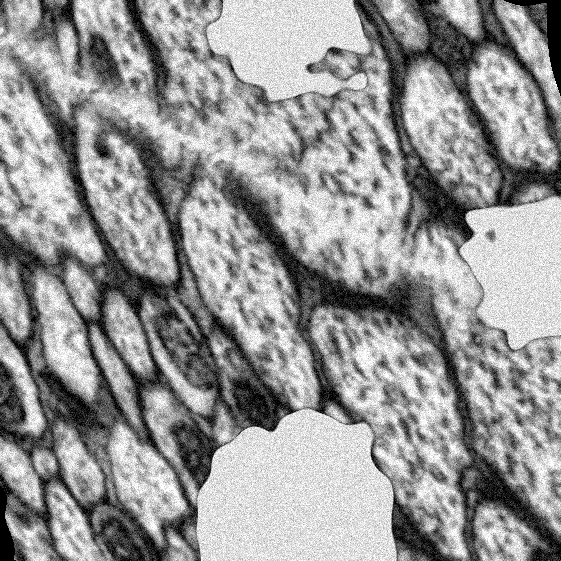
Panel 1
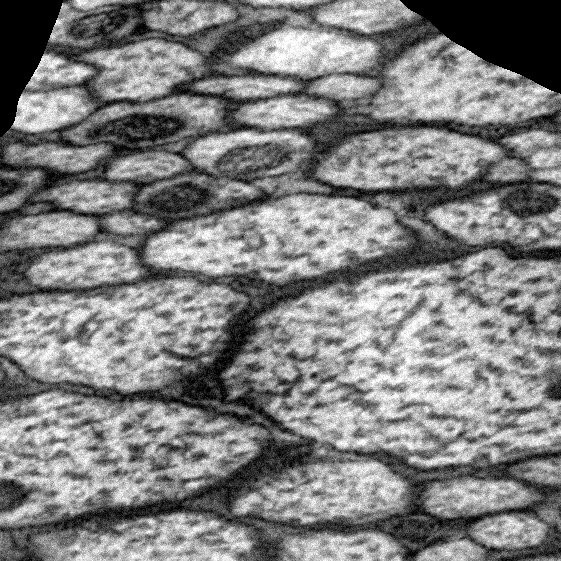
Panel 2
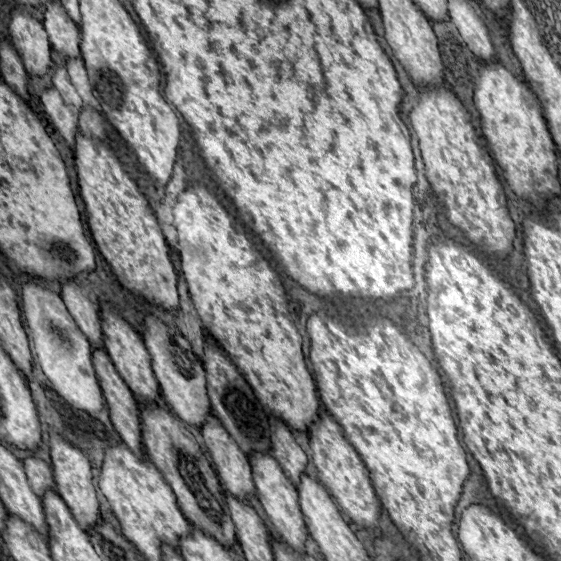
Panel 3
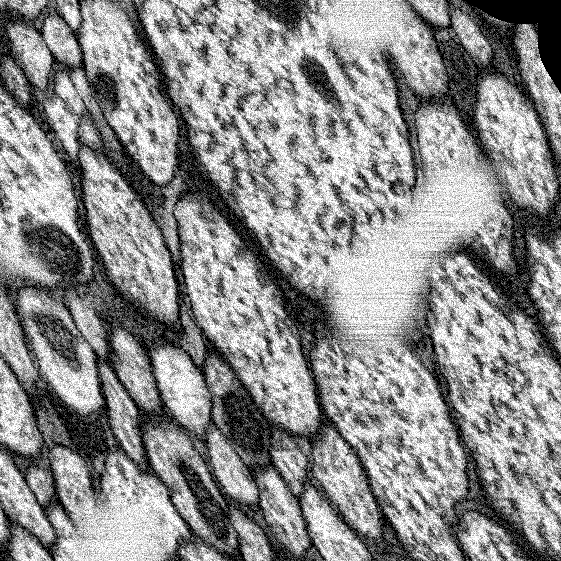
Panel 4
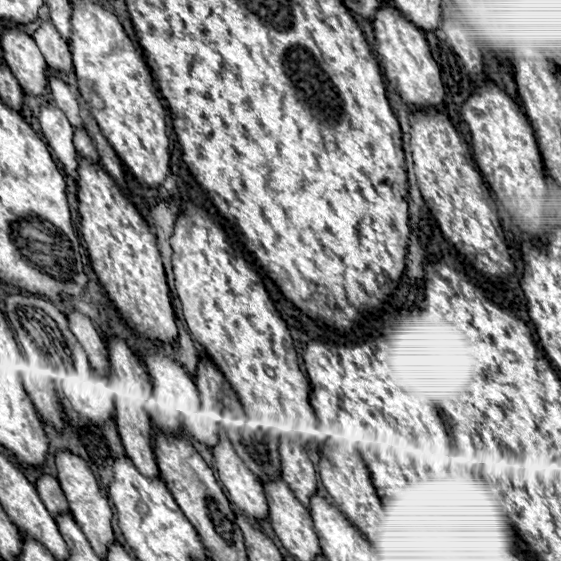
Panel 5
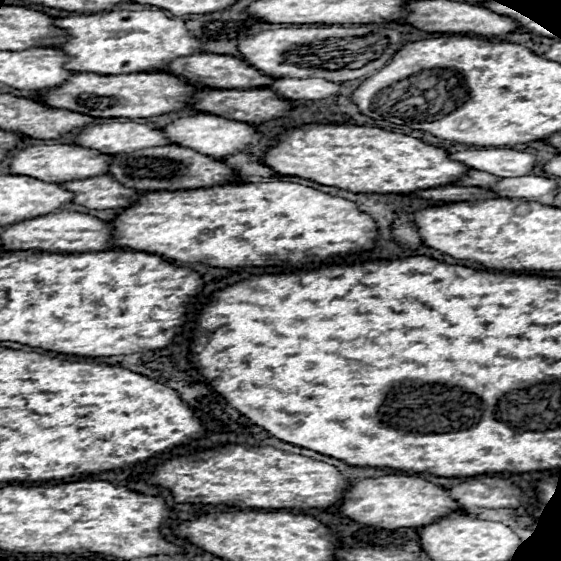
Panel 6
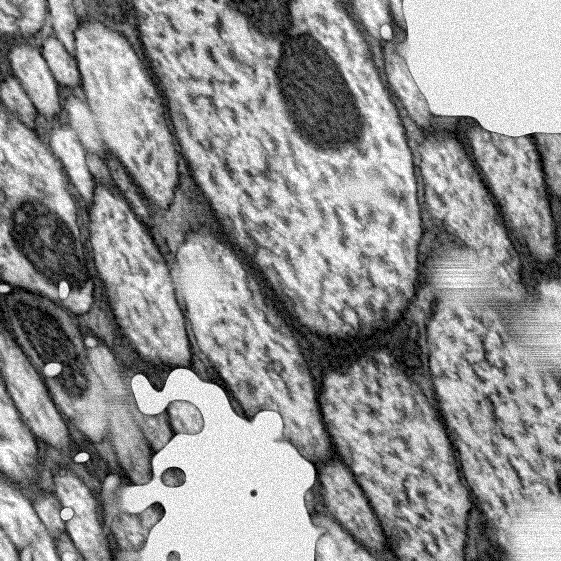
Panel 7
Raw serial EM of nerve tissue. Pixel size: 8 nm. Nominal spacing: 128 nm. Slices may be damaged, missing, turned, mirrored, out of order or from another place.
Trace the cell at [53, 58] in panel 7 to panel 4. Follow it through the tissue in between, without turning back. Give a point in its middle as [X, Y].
[64, 45]

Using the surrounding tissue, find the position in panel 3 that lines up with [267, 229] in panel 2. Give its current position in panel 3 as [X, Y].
[238, 313]

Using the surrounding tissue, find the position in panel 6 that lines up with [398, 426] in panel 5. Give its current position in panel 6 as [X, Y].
[92, 319]

